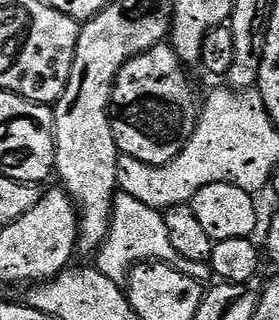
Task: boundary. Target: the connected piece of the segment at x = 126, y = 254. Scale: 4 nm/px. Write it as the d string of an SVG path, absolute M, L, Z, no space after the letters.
M118 192L114 197L114 209L110 215L110 229L96 253L96 267L99 272L112 278L112 282L125 285L130 271L137 264L147 262L170 264L180 270L180 274L188 274L199 282L206 282L206 279L211 279L212 276L209 263L188 262L188 258L180 258L180 254L176 254L172 241L168 238L165 215L159 209L144 206L144 202Z

